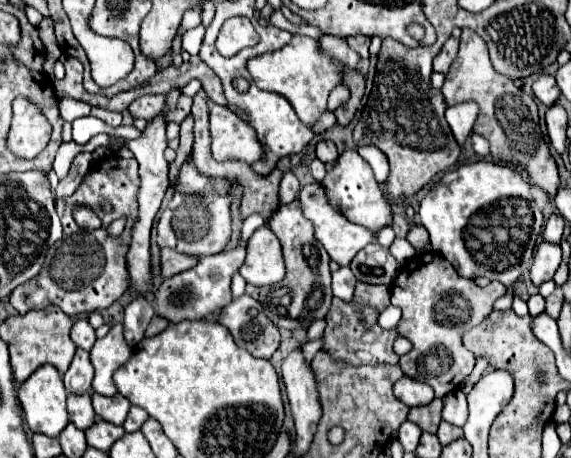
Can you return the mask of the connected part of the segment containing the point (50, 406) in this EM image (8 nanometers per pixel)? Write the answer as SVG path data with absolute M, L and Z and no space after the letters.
M50 364L40 366L26 382L18 386L18 400L24 410L24 420L32 432L46 434L50 438L56 438L68 424L68 412L66 412L66 390L62 384L62 376L58 370Z

